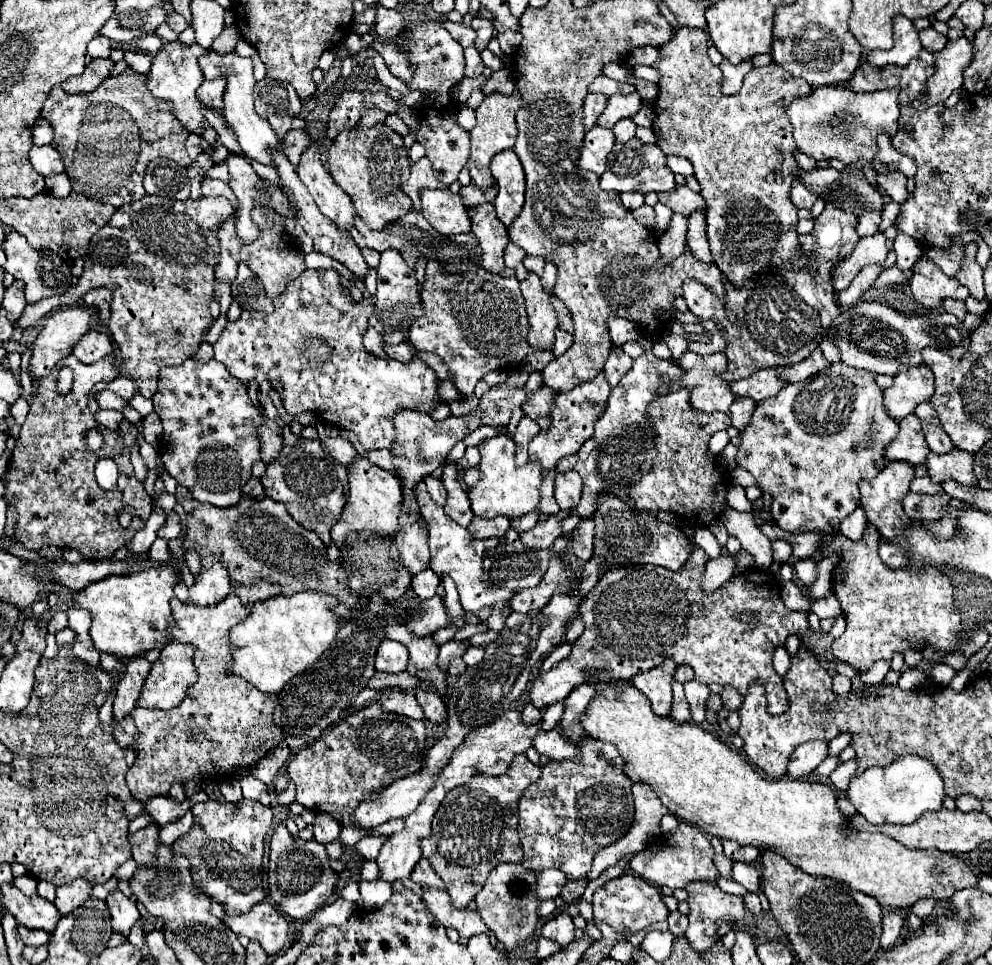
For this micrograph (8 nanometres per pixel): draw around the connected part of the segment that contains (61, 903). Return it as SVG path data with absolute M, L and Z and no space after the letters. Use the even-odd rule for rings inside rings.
M76 878L76 882L72 884L64 884L64 886L58 886L56 890L56 908L62 912L62 914L68 914L72 910L76 910L88 896L90 896L90 890L94 888L94 884L86 878Z

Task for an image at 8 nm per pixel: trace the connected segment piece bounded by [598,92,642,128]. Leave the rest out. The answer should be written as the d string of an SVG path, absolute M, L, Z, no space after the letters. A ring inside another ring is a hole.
M638 92L628 94L628 96L610 96L608 106L604 110L604 114L598 118L598 126L602 128L614 128L614 124L622 118L632 118L638 110L640 110L642 98Z

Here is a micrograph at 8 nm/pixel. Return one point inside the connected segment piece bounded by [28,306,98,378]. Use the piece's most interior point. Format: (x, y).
(64, 328)

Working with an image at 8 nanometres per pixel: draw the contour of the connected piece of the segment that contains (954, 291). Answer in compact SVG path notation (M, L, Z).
M920 258L916 262L910 288L914 298L930 310L942 308L942 302L948 298L968 298L968 290L964 290L964 286L960 286L960 282L956 282L954 278L948 278L930 258Z

